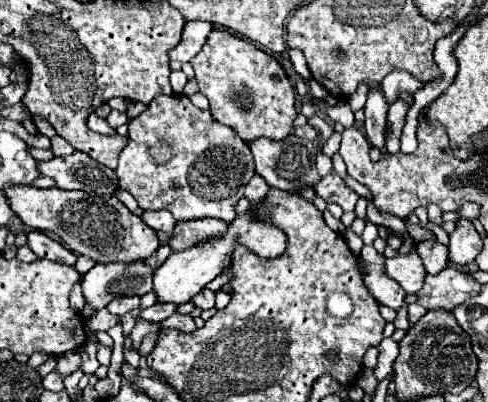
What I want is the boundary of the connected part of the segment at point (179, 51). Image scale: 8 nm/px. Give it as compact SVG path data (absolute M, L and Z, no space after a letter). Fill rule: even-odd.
M201 20L187 22L183 28L183 38L169 52L169 58L179 60L179 62L189 62L203 48L203 44L205 44L205 40L213 28L215 26L211 22L201 22Z

